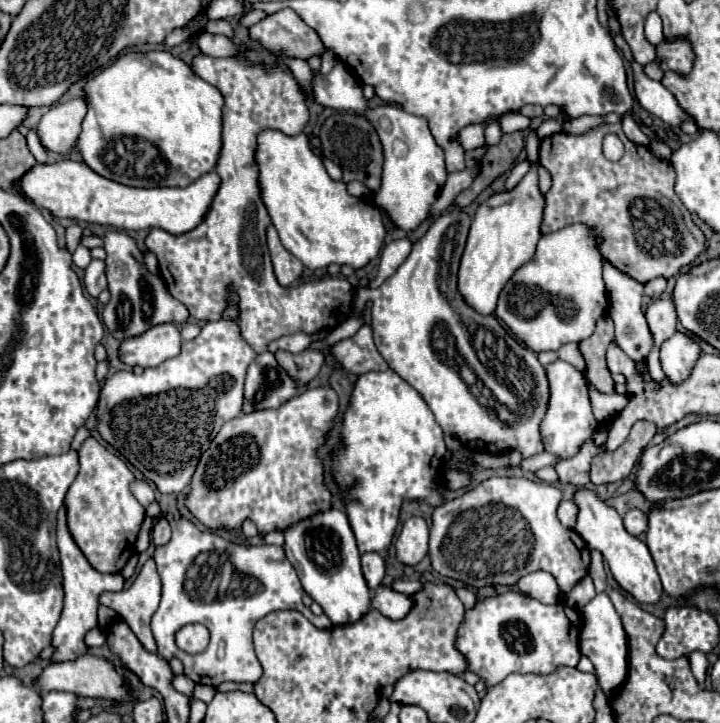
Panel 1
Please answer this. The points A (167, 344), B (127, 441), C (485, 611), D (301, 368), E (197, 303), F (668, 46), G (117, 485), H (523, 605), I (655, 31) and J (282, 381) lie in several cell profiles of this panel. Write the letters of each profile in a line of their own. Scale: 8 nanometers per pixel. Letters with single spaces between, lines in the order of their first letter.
A
B
C H
D
E
F
G
I
J

